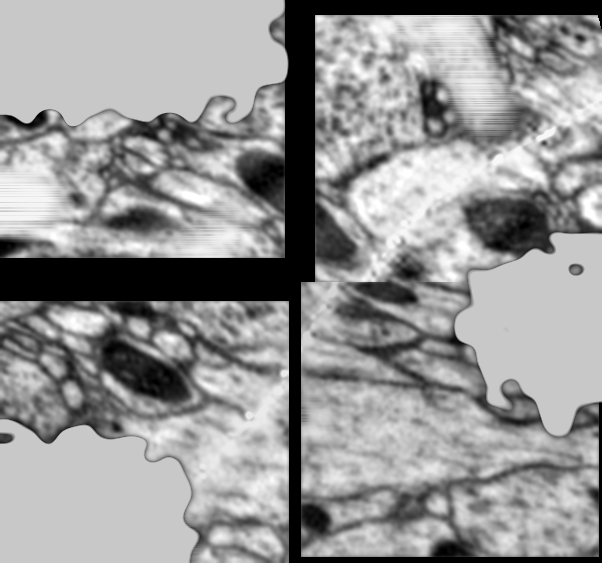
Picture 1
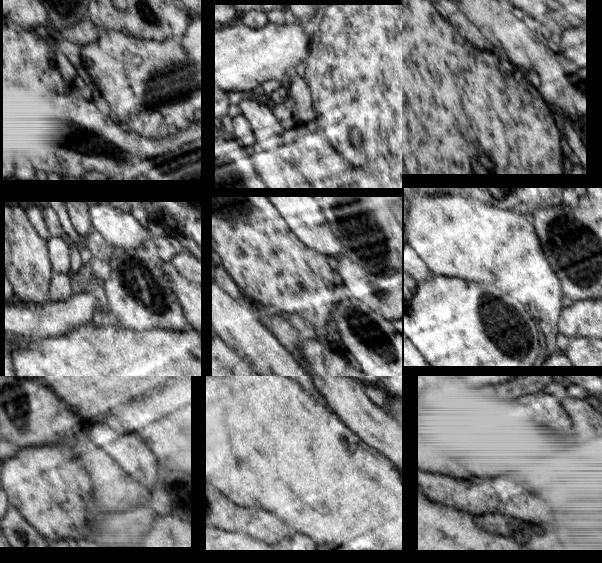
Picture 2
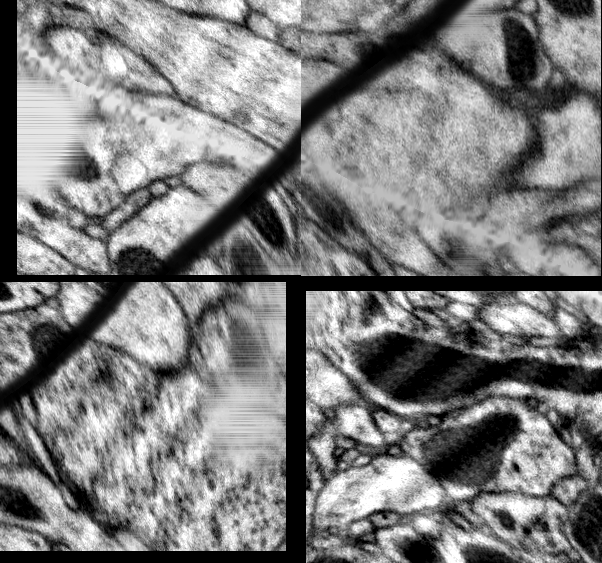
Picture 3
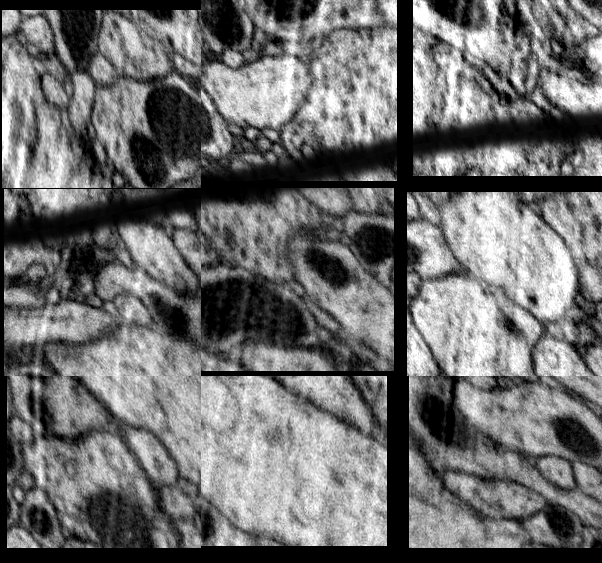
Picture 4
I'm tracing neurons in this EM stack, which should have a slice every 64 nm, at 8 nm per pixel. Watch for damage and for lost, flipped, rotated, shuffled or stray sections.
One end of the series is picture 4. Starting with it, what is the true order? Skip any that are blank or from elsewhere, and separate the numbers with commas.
4, 3, 2, 1

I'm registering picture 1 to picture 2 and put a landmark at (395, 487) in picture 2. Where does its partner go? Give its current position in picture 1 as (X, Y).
(494, 416)

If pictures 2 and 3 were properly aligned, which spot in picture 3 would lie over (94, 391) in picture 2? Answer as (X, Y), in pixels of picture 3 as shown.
(444, 90)

